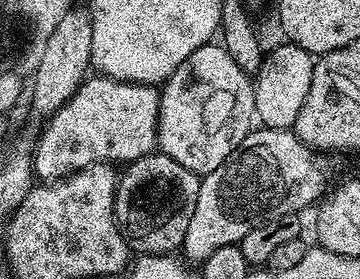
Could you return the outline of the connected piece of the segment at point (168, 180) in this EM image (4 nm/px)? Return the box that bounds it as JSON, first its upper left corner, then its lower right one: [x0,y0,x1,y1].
[113,153,201,256]

